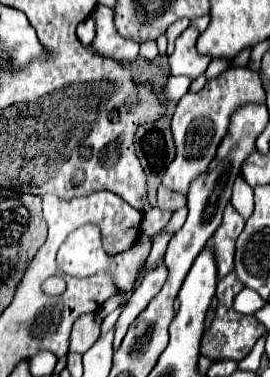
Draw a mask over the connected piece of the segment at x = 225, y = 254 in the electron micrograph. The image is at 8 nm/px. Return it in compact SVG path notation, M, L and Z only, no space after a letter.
M228 202L226 210L224 210L222 224L206 242L206 248L212 250L212 254L214 254L218 278L224 278L234 268L234 262L232 262L234 260L234 244L236 244L236 238L240 236L242 228L244 228L244 218Z

